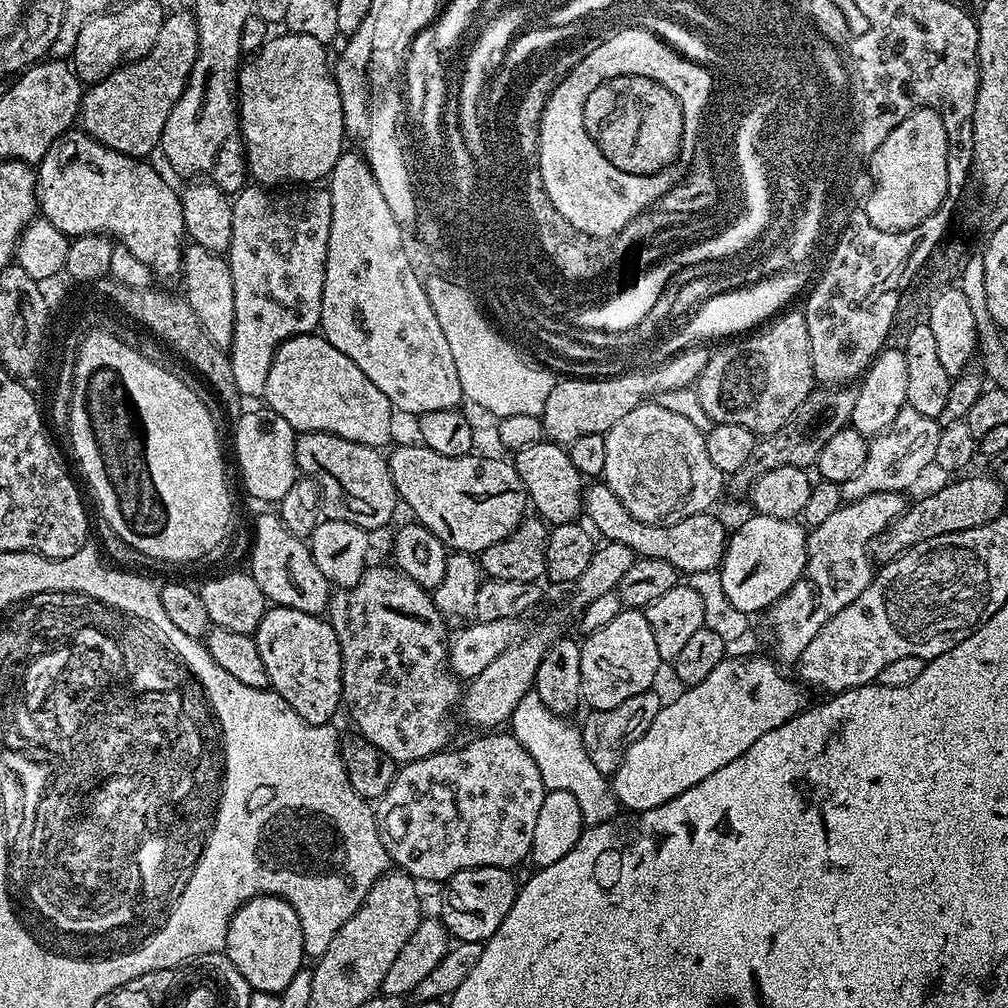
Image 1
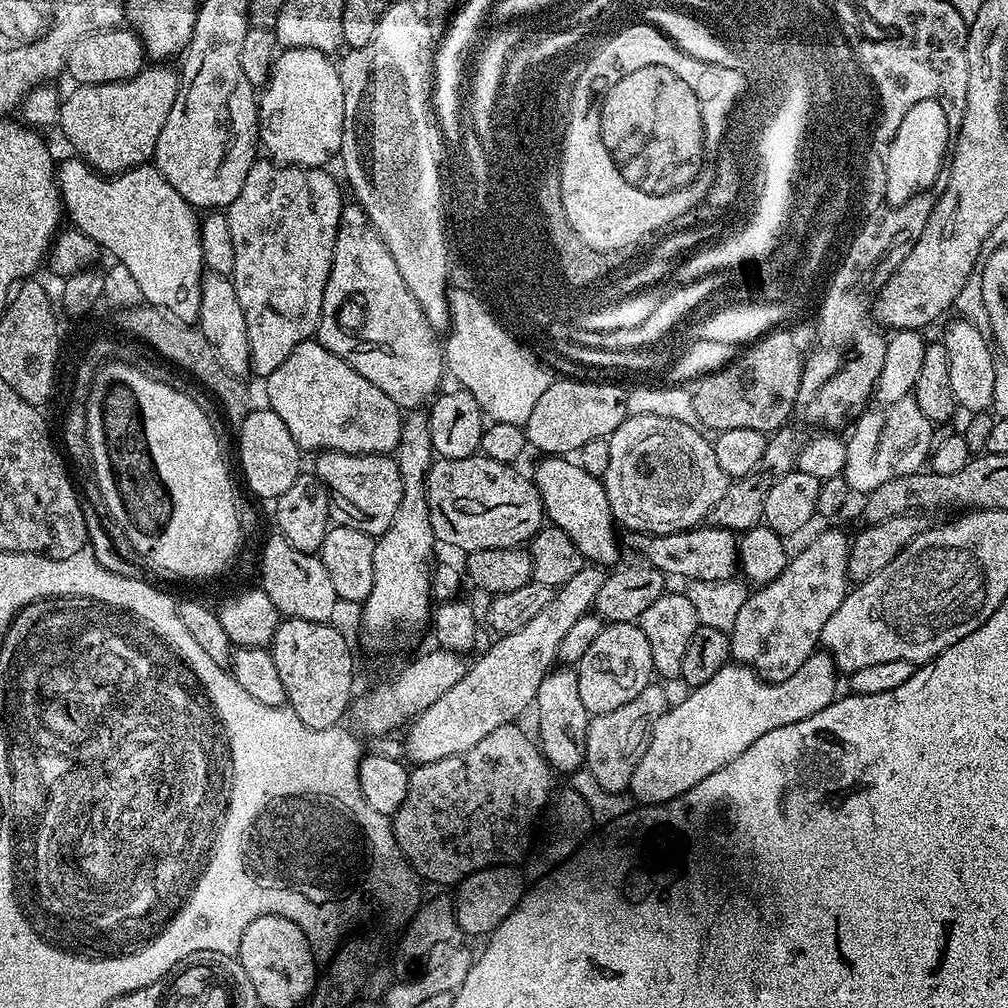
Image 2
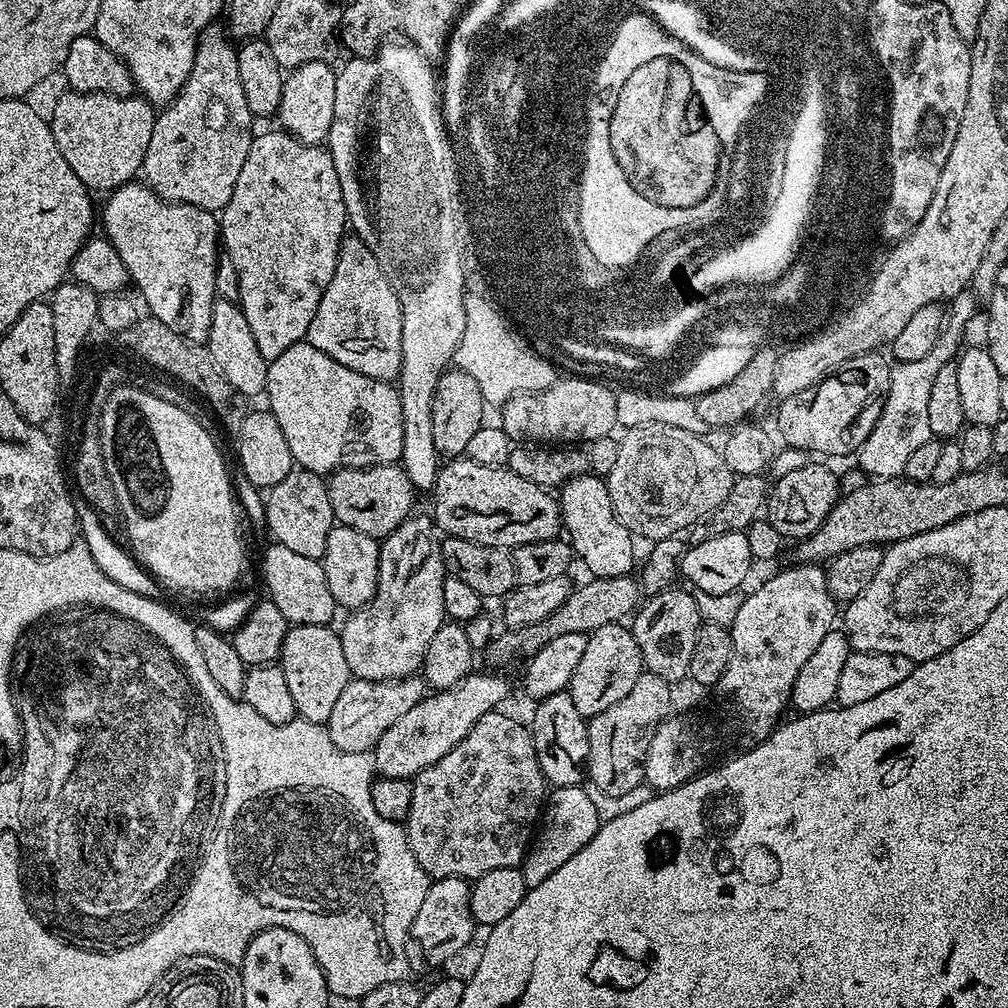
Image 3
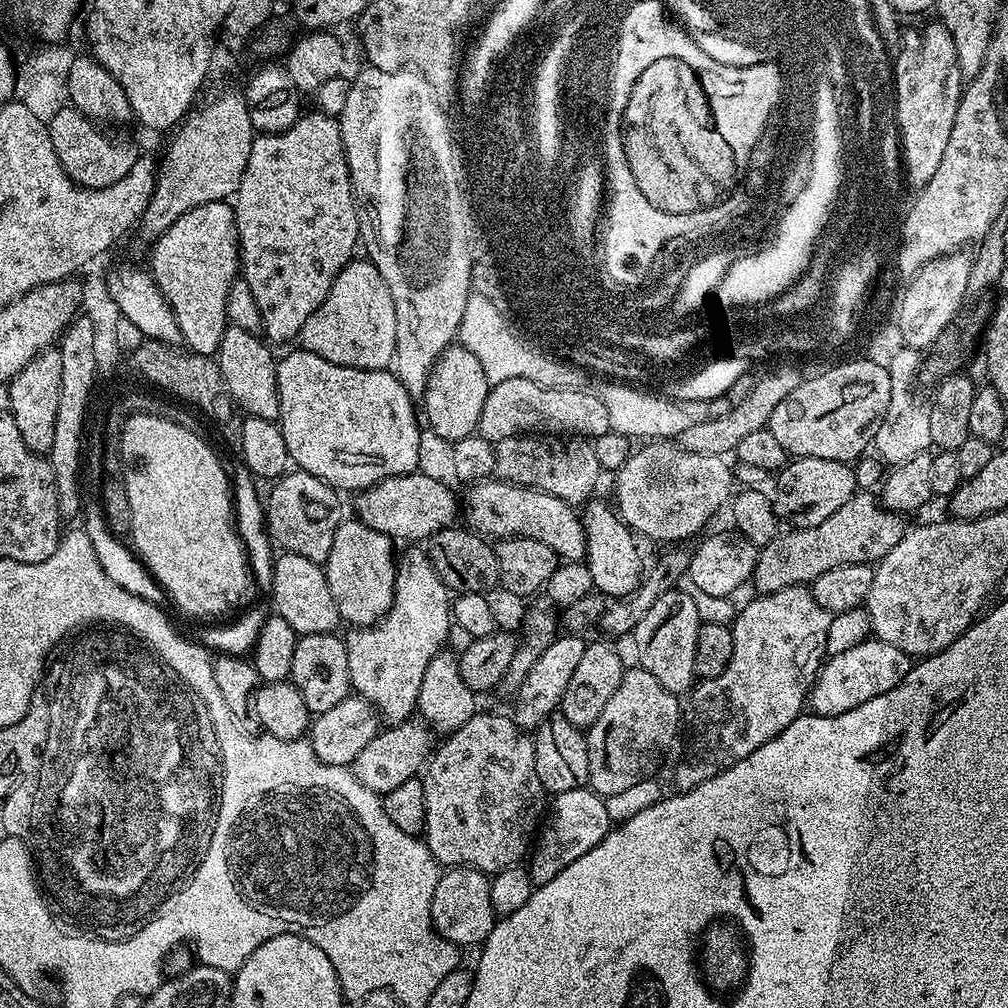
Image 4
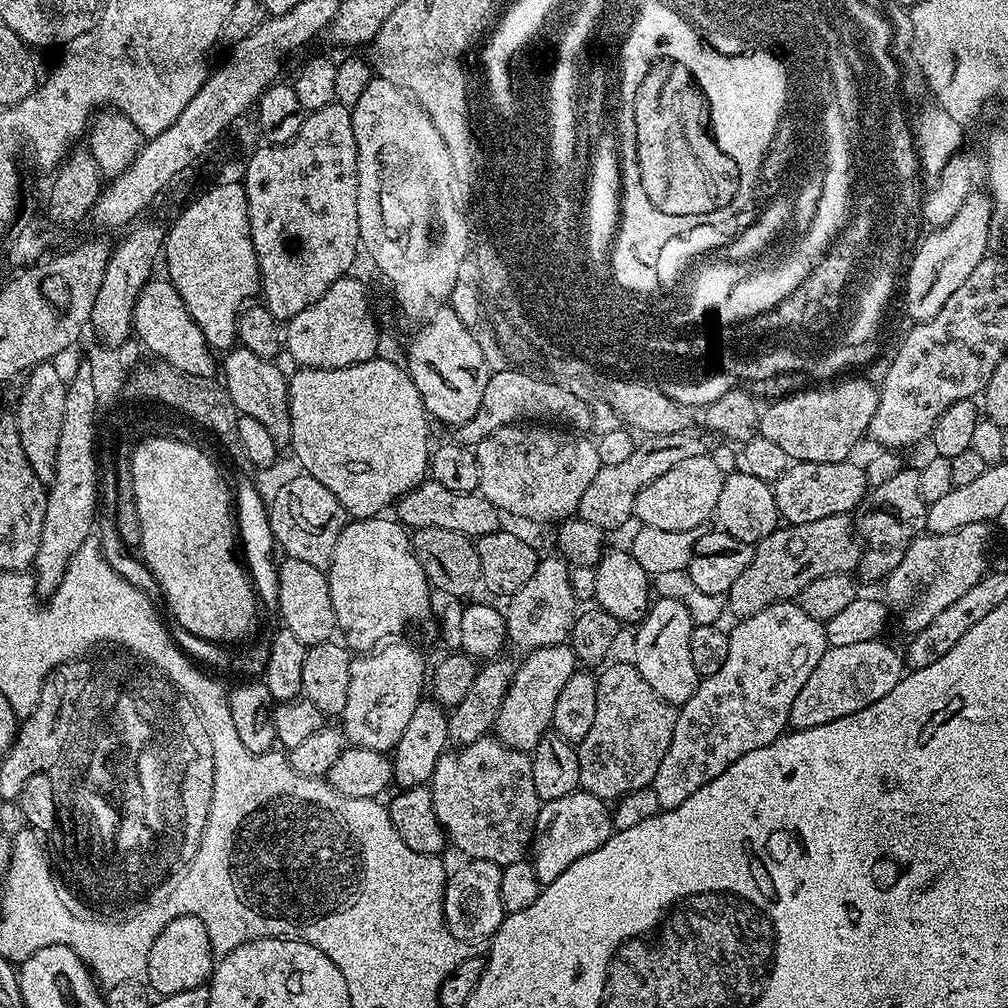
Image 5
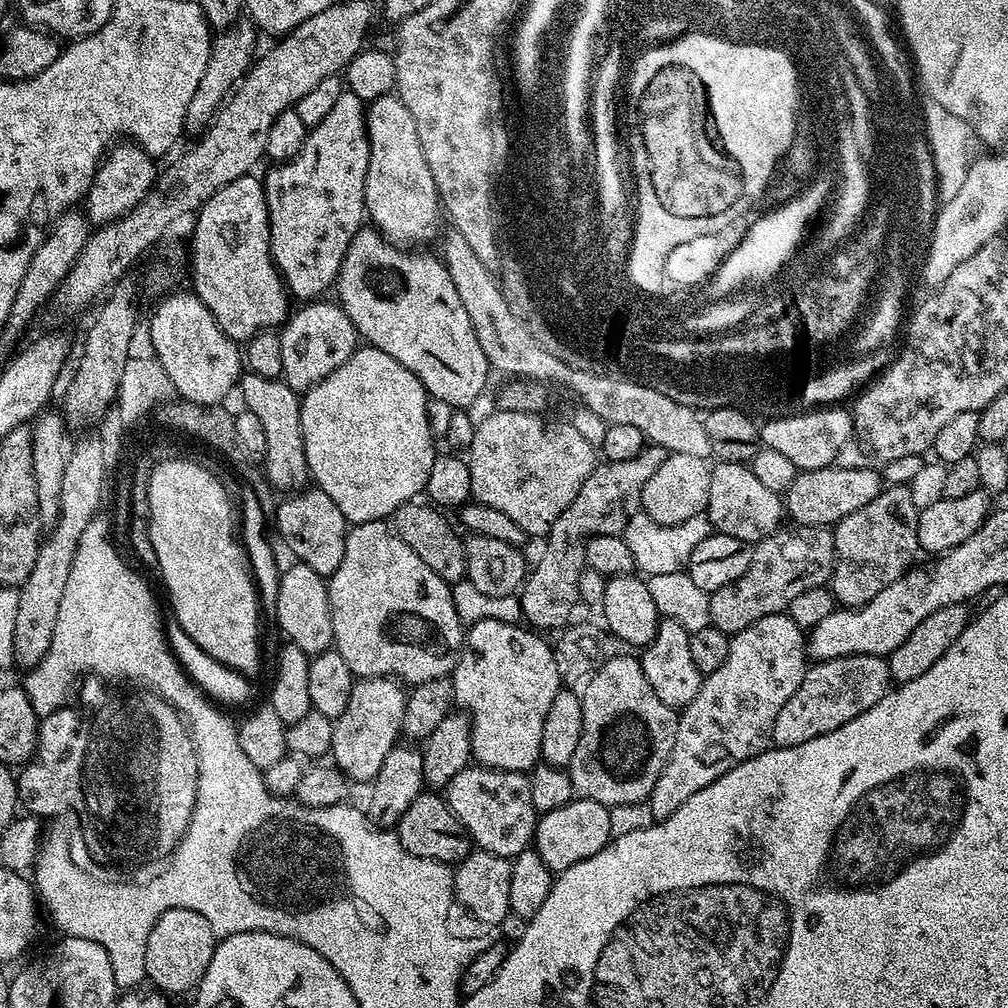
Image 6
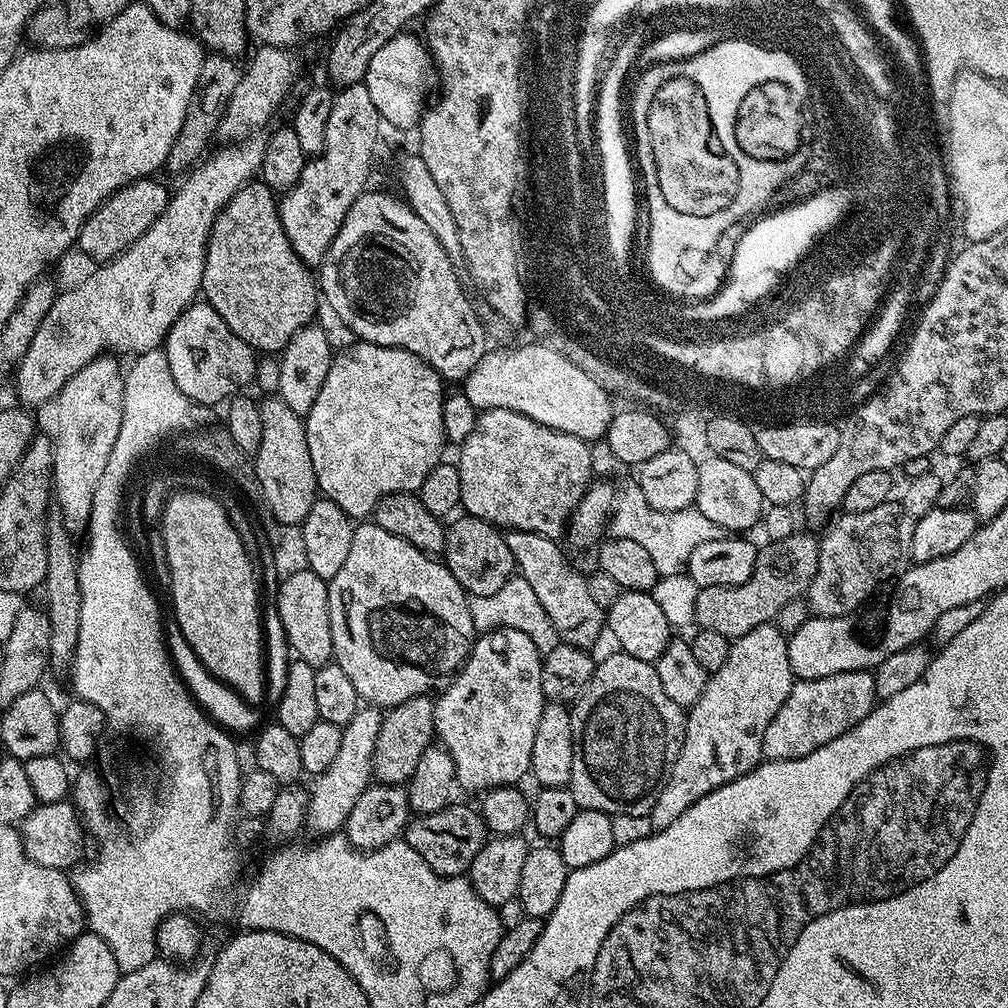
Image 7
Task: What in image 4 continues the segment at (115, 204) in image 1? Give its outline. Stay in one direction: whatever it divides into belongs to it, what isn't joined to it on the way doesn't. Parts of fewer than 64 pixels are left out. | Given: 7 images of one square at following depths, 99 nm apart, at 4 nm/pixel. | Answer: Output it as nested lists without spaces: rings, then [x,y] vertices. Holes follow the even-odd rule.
[[[222,200],[198,206],[160,233],[151,248],[150,271],[172,307],[181,341],[200,356],[215,357],[228,324],[226,298],[240,267],[235,207]]]

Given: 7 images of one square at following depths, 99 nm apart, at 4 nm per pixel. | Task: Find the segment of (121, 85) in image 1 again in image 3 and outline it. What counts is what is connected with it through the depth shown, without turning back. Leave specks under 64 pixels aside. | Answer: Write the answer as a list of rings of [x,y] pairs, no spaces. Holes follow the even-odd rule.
[[[71,90],[65,93],[65,96],[57,98],[56,105],[53,106],[50,123],[54,142],[58,142],[58,150],[62,150],[62,158],[66,158],[70,170],[74,170],[74,174],[78,174],[81,182],[89,186],[101,184],[104,188],[117,189],[123,184],[133,183],[144,166],[146,150],[154,134],[157,109],[139,94],[112,96],[108,92],[73,92]]]

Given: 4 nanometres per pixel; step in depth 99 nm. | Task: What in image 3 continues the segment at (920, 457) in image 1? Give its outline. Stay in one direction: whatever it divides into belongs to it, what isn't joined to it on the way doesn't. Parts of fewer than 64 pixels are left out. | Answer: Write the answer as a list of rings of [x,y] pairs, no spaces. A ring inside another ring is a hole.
[[[965,290],[957,294],[950,302],[950,319],[940,329],[936,344],[923,358],[914,362],[900,362],[893,367],[892,381],[888,396],[884,400],[884,409],[866,442],[858,453],[858,467],[872,478],[896,478],[903,473],[906,461],[914,455],[914,450],[922,442],[933,439],[930,430],[928,405],[930,389],[934,386],[934,377],[942,366],[953,363],[965,347],[964,339],[968,336],[968,323],[976,316],[977,297]]]

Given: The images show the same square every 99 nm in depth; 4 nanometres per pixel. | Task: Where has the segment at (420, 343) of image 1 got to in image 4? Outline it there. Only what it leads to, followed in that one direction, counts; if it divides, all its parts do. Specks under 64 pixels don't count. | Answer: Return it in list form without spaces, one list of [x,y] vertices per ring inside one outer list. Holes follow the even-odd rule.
[[[353,258],[334,278],[334,286],[330,286],[330,294],[326,294],[326,302],[306,318],[300,327],[298,344],[303,351],[318,354],[318,358],[326,358],[326,362],[334,362],[347,368],[365,368],[366,370],[384,370],[393,363],[396,355],[396,315],[394,314],[394,298],[390,298],[390,290],[378,274],[371,260]]]

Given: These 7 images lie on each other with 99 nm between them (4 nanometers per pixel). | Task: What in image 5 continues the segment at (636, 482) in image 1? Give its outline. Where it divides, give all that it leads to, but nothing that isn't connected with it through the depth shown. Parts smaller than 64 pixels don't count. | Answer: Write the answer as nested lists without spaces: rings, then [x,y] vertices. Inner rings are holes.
[[[711,455],[699,456],[698,458],[686,458],[686,462],[678,462],[674,470],[666,470],[654,482],[650,482],[638,494],[636,499],[635,519],[645,528],[657,528],[658,530],[694,530],[695,528],[707,525],[707,520],[713,519],[716,507],[718,506],[718,494],[722,494],[722,482],[725,474],[722,469],[715,465]]]

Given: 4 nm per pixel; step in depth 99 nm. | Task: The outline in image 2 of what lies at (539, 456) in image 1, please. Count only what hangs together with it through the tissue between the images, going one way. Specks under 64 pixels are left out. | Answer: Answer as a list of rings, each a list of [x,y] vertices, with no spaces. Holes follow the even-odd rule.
[[[545,455],[536,464],[534,483],[551,527],[566,530],[585,561],[596,566],[612,566],[621,559],[620,544],[616,541],[618,525],[612,519],[601,477],[586,474],[575,459]]]

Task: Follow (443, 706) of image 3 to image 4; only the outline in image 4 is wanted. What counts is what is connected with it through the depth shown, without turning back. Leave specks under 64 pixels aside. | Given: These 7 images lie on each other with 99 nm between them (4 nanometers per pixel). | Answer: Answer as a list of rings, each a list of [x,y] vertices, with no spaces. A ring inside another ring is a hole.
[[[409,718],[400,724],[393,724],[377,732],[376,737],[358,754],[356,761],[350,765],[353,774],[371,792],[383,794],[402,786],[402,782],[413,779],[425,767],[433,751],[434,733],[423,720]]]

